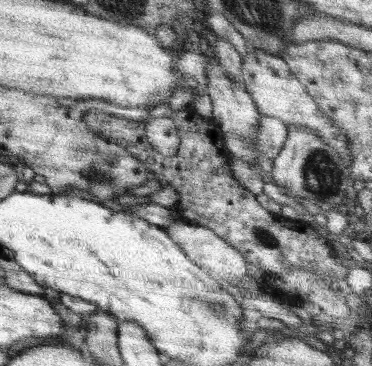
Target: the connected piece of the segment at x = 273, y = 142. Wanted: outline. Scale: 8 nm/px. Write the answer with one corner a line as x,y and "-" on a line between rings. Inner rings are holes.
261,115
260,127
256,131
258,153
275,159
285,143
288,134
288,124
276,117

